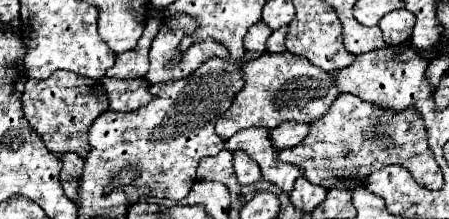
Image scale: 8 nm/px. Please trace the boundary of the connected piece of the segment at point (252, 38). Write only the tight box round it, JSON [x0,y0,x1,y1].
[244,20,272,52]

